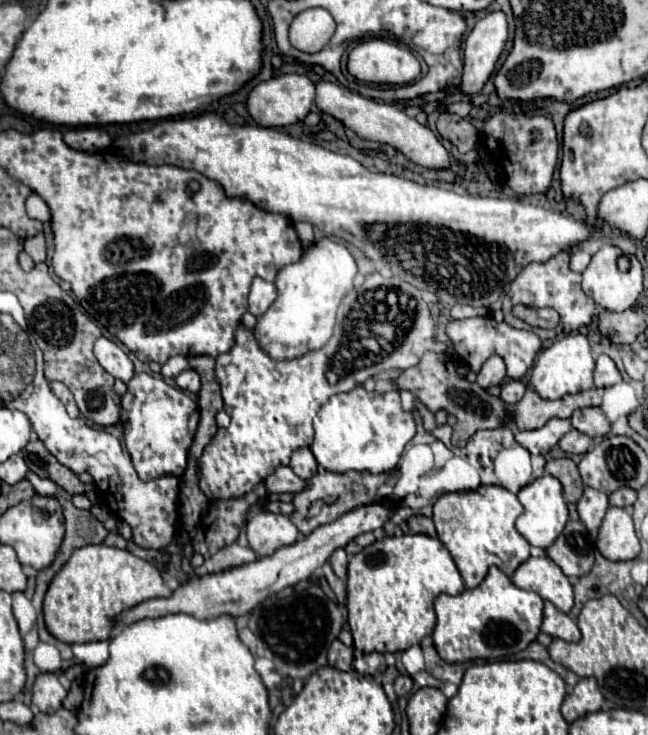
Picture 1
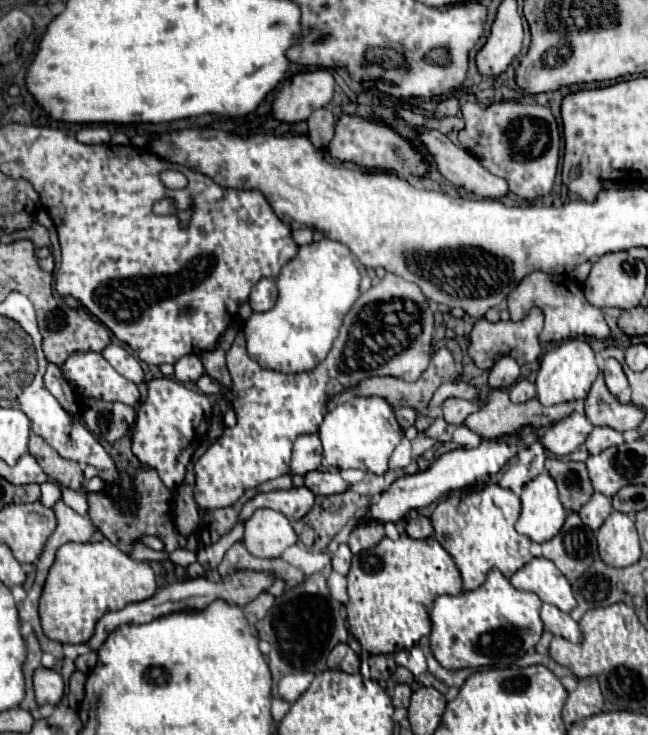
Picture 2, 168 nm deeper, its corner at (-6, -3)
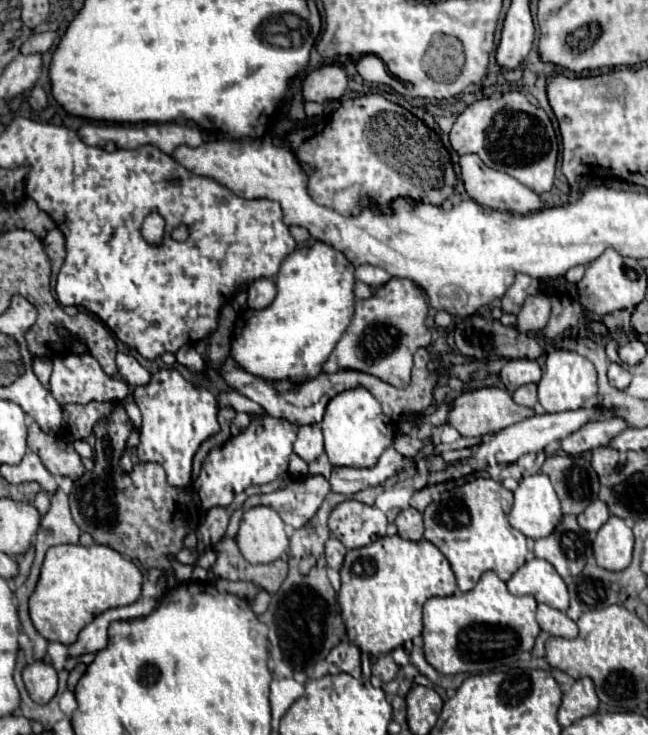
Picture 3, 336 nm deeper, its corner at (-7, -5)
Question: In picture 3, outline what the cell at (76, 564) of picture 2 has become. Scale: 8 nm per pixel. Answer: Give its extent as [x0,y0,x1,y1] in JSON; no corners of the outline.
[30,544,142,646]

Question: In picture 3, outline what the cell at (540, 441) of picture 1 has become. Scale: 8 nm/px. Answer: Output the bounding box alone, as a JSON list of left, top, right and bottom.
[560,418,628,456]

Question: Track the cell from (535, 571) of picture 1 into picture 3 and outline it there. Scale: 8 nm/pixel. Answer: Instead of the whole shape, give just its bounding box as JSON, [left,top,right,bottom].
[506,558,568,612]

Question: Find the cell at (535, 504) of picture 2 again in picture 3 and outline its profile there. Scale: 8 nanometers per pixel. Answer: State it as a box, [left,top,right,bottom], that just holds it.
[510,472,562,538]

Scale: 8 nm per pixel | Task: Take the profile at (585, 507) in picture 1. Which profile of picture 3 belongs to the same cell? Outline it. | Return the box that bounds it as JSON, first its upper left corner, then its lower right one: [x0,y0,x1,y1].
[578,500,610,532]

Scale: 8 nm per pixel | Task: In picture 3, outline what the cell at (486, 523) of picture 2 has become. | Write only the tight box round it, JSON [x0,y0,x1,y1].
[422,476,526,592]

